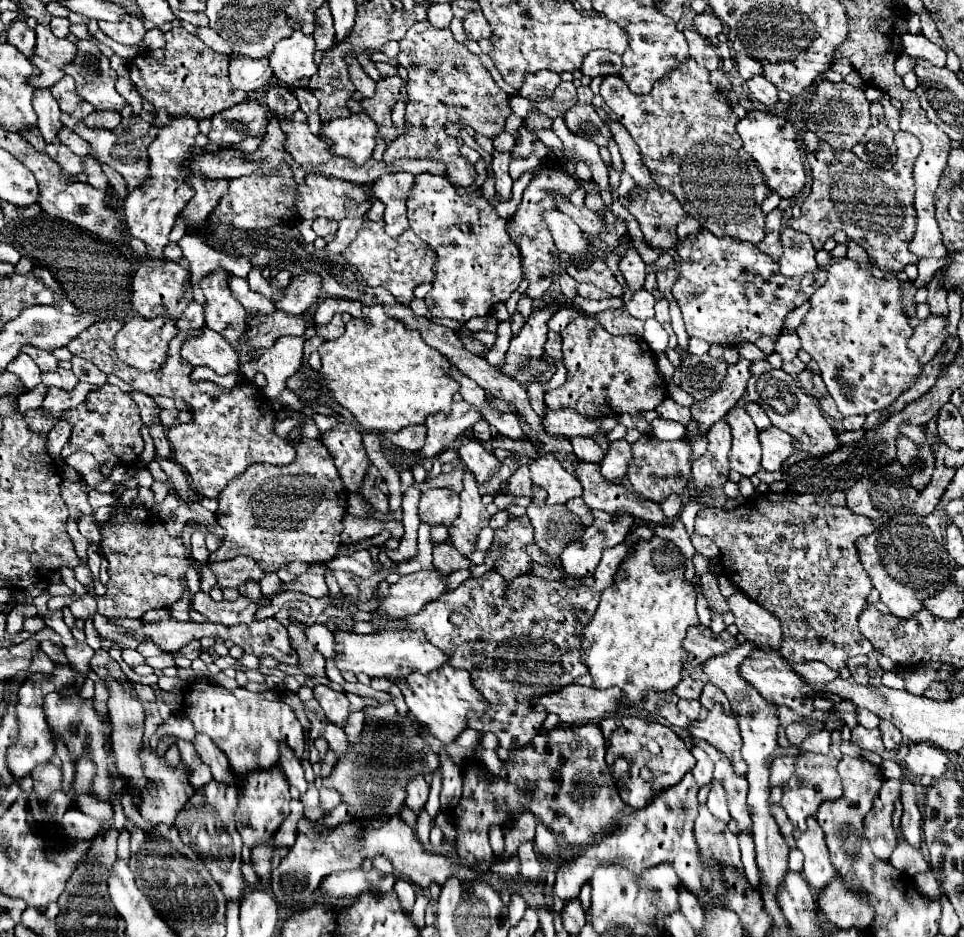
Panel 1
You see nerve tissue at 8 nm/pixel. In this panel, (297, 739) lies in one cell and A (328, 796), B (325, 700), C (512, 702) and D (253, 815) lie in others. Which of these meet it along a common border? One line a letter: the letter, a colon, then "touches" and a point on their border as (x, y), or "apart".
A: apart
B: apart
C: apart
D: touches (259, 769)

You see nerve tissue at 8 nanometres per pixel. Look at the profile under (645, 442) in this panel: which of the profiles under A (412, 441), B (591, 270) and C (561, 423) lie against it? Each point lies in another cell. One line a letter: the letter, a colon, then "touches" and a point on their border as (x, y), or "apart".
A: apart
B: apart
C: apart

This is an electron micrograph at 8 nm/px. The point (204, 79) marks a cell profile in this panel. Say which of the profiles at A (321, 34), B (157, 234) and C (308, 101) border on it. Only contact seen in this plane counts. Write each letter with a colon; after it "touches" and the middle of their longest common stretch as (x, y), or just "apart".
A: apart
B: touches (185, 114)
C: apart

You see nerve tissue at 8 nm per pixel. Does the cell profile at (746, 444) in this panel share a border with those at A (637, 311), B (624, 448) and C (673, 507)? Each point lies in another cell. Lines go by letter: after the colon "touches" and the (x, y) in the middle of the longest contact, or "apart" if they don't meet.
A: apart
B: apart
C: apart

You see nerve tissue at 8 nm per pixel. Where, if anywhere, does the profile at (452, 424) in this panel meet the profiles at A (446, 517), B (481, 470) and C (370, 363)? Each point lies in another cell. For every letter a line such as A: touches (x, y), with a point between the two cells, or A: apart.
A: apart
B: touches (460, 437)
C: touches (440, 412)

